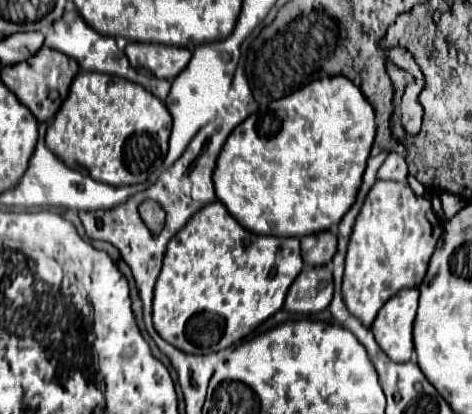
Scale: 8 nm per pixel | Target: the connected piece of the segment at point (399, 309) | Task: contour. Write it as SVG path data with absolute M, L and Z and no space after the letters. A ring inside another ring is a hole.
M418 288L400 290L378 312L372 332L378 346L394 362L408 362L414 352L412 322L418 308Z

